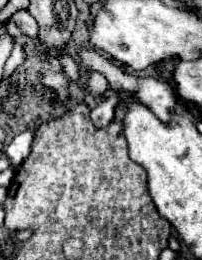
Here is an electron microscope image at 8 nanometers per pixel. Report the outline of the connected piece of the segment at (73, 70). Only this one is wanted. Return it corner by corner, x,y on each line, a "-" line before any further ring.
63,55
59,58
59,61
63,66
65,75
70,78
72,82
77,83
82,75
82,72
80,72
79,64
75,61
75,59
72,56

